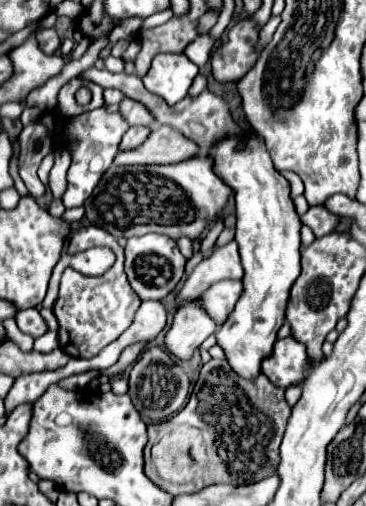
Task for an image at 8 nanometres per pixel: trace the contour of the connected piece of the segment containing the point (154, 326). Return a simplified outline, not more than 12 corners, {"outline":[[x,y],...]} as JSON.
{"outline":[[160,301],[140,305],[134,323],[100,359],[110,367],[120,351],[134,343],[150,343],[166,327]]}

